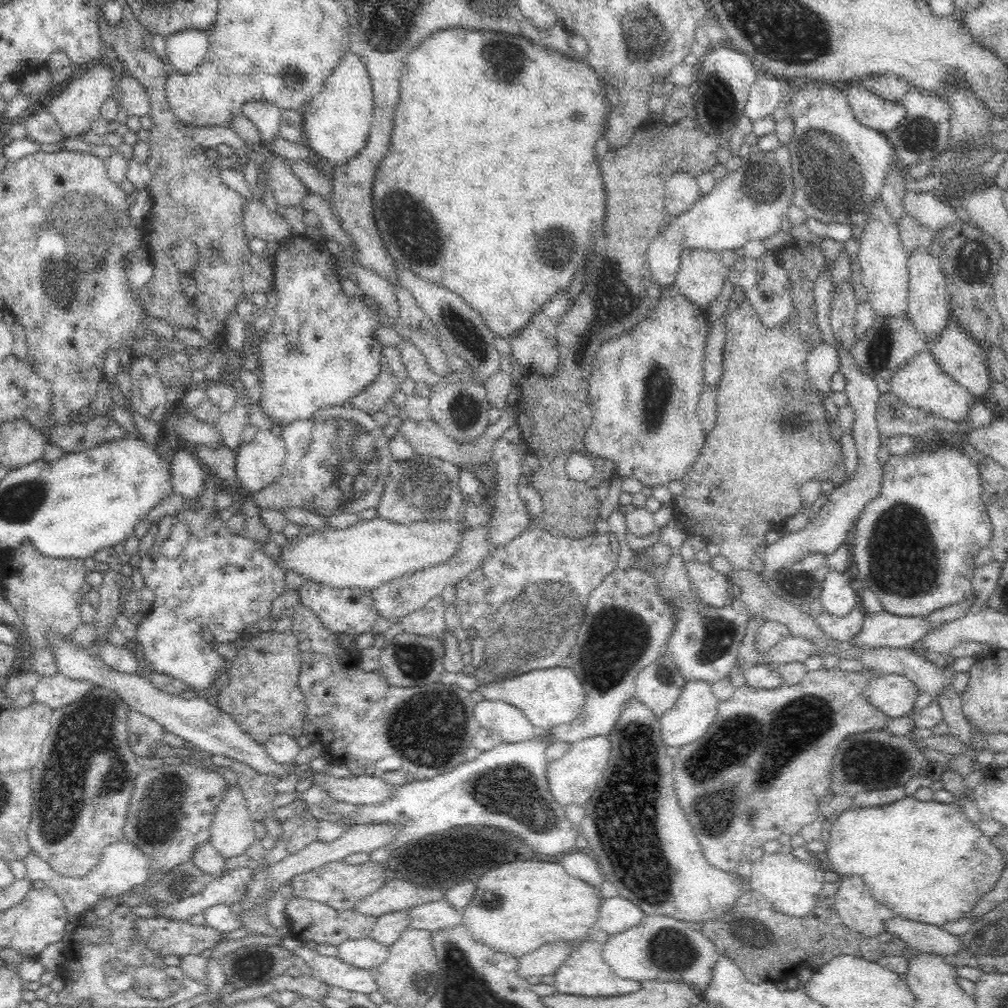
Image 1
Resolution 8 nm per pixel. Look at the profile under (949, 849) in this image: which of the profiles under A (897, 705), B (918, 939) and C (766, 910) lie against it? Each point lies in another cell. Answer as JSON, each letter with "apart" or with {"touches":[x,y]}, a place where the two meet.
{"A":"apart","B":{"touches":[918,921]},"C":{"touches":[832,871]}}

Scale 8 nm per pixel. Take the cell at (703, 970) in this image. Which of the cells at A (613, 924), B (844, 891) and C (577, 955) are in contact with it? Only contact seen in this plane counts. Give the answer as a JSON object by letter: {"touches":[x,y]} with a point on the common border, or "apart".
{"A":{"touches":[628,929]},"B":"apart","C":{"touches":[612,969]}}

